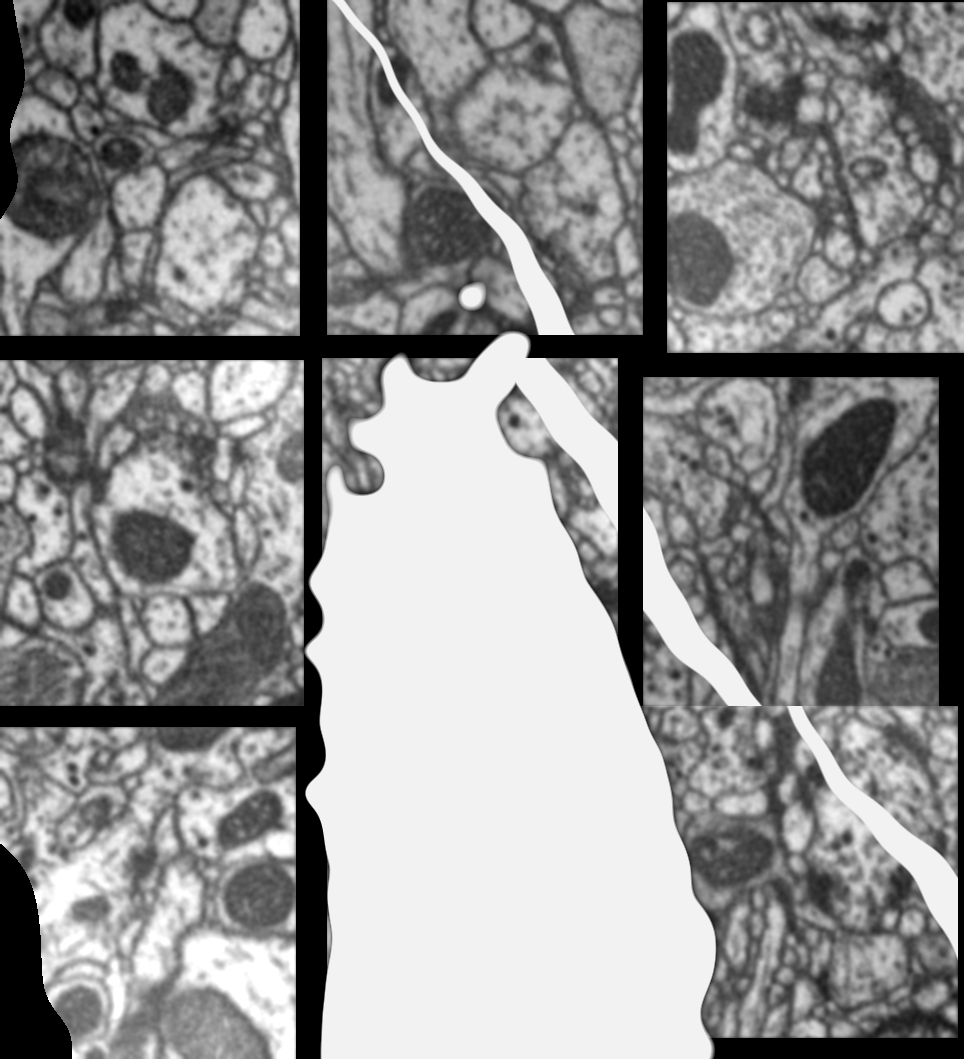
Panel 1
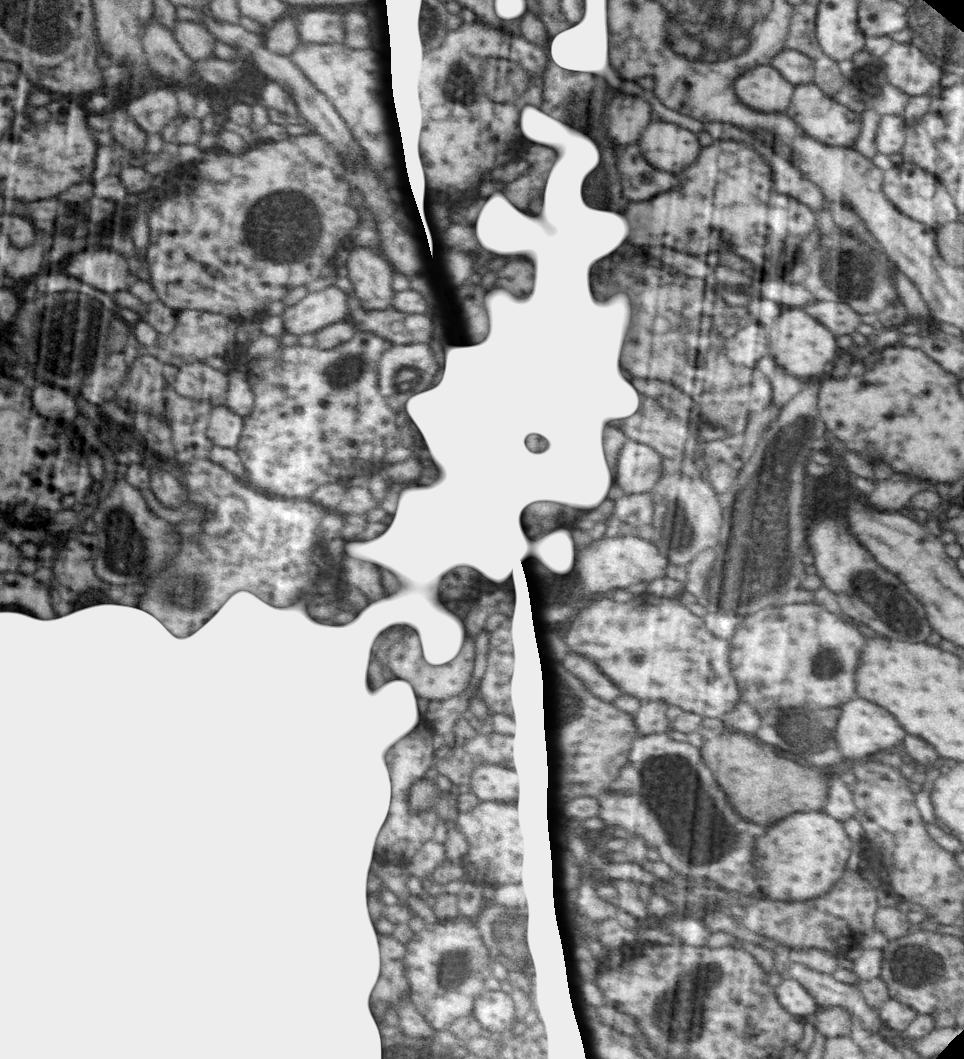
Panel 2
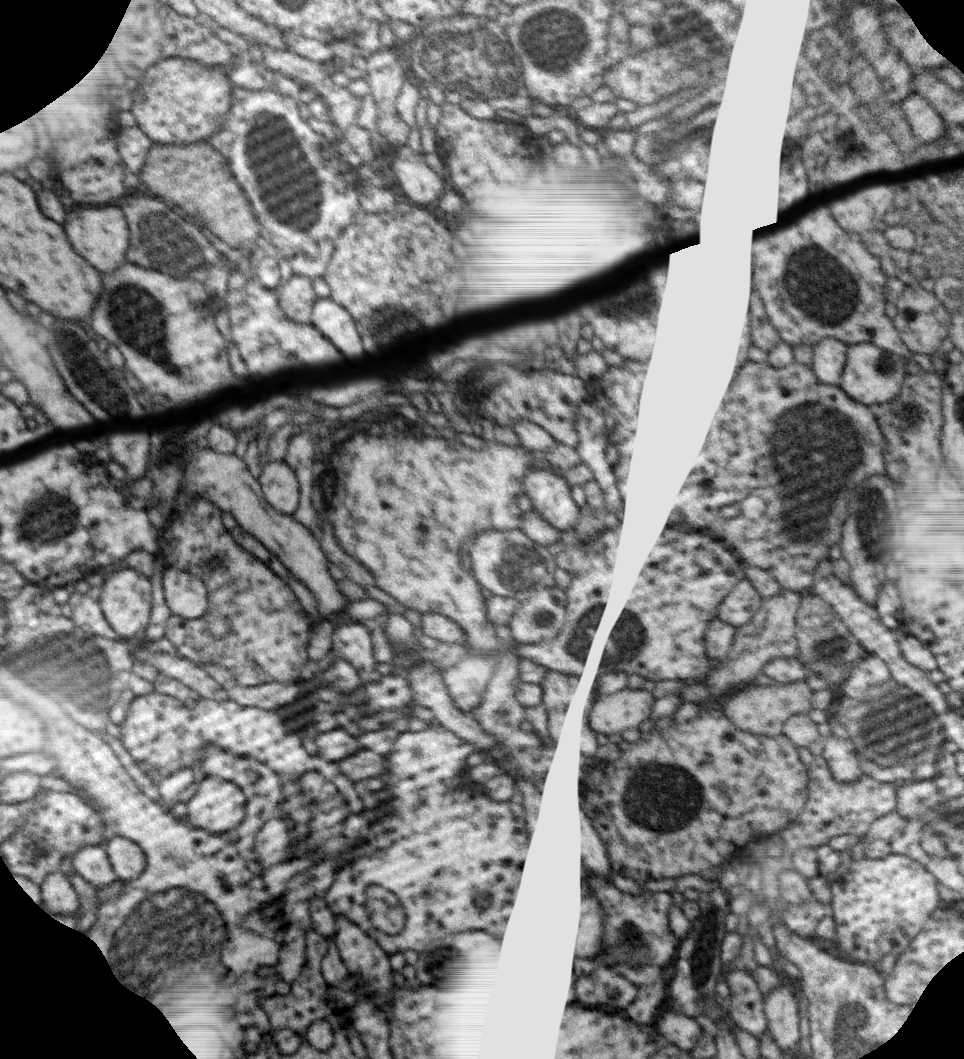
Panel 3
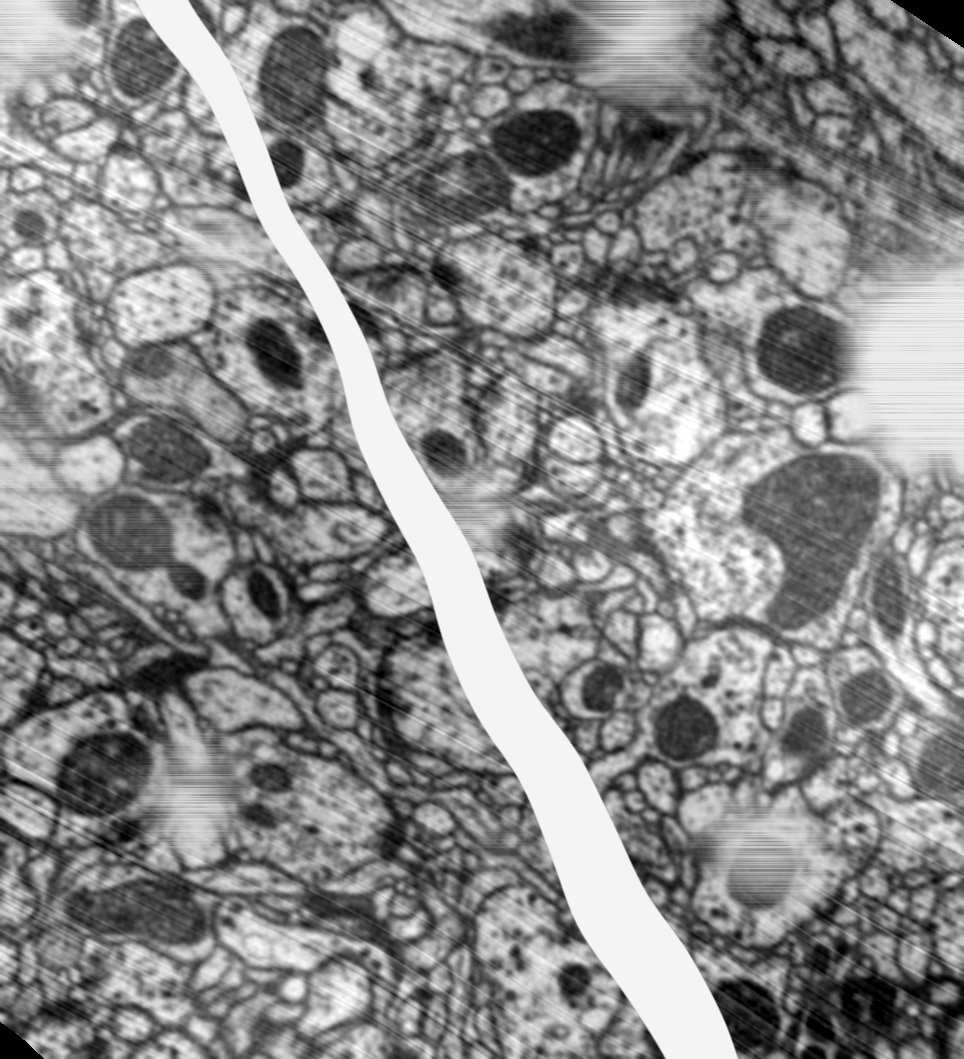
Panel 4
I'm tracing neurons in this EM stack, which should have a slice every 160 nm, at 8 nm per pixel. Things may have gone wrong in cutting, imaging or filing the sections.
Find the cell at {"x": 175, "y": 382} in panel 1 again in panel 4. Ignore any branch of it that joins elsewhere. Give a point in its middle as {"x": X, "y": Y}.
{"x": 160, "y": 857}

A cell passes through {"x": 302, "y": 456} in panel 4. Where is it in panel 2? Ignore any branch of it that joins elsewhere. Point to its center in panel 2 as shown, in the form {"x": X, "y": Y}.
{"x": 599, "y": 686}

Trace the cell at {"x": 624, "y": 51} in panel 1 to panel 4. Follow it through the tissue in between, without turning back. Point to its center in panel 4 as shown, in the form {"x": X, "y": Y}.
{"x": 172, "y": 375}

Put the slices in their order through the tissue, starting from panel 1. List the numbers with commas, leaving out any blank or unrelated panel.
1, 2, 3, 4

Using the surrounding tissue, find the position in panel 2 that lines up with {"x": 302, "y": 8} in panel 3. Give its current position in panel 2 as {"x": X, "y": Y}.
{"x": 679, "y": 964}

